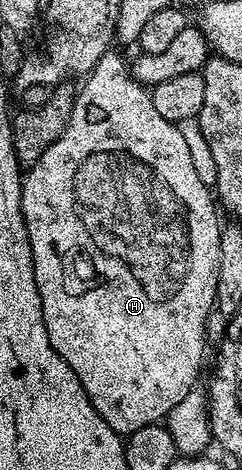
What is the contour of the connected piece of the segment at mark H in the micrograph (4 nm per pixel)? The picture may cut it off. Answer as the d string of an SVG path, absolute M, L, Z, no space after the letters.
M116 50L106 52L103 58L99 58L99 62L94 66L92 72L84 77L85 85L79 88L76 93L77 101L71 110L71 122L67 122L67 130L63 130L63 134L51 146L47 146L43 158L39 158L39 162L28 165L27 171L24 173L21 182L21 209L23 210L23 218L25 219L25 229L27 230L27 238L31 246L31 258L33 259L33 269L35 270L35 286L39 290L39 298L41 299L41 309L43 310L43 322L47 326L47 338L51 338L51 346L59 354L59 358L63 358L63 362L67 362L67 366L71 366L71 370L77 372L79 382L83 386L83 390L89 395L91 406L95 406L95 410L99 410L99 414L103 418L103 422L107 422L107 426L111 426L111 430L115 430L119 434L128 434L139 430L148 424L160 424L171 414L171 410L175 410L175 406L179 406L179 402L183 402L183 398L187 398L198 387L197 375L201 372L201 359L205 356L205 344L207 345L207 333L205 324L209 321L209 315L213 309L215 302L215 286L219 282L219 242L221 241L221 230L223 220L217 217L219 213L219 204L215 199L214 193L205 185L203 177L197 173L197 164L193 161L193 152L189 149L189 140L180 132L178 125L174 121L162 118L159 110L155 110L155 102L153 101L150 89L146 85L138 83L133 76L132 71L127 67L127 60L120 56Z

